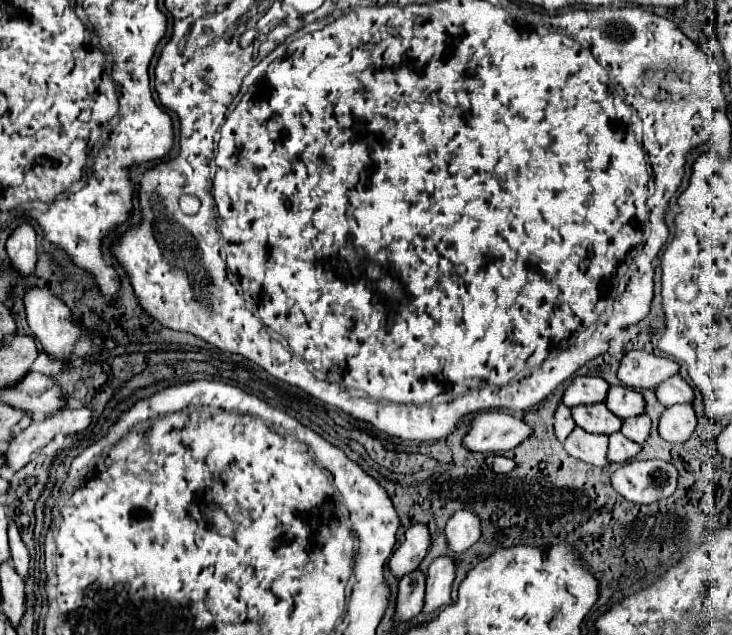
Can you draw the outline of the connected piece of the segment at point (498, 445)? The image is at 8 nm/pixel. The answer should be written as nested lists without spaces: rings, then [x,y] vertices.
[[[502,411],[478,413],[470,421],[470,429],[462,439],[462,445],[480,453],[502,453],[520,445],[530,435],[530,427]]]

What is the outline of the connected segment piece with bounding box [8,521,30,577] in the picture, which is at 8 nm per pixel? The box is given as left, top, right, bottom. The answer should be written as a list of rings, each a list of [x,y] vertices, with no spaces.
[[[10,521],[10,527],[8,527],[8,539],[10,539],[10,555],[12,555],[12,563],[14,563],[14,569],[20,573],[20,575],[28,575],[28,561],[30,561],[30,555],[28,555],[28,549],[26,545],[22,543],[20,539],[20,533],[18,533],[18,525],[14,521]]]

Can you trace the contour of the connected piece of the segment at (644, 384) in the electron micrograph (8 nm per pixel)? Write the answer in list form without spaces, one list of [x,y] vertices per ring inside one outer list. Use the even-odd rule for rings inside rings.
[[[646,351],[626,353],[618,367],[618,379],[626,387],[634,389],[656,389],[656,385],[660,385],[676,373],[678,365],[674,361]]]

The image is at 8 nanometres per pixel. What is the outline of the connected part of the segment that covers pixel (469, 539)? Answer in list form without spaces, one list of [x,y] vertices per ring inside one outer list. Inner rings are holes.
[[[472,509],[456,511],[446,525],[446,537],[452,555],[464,553],[480,539],[480,517]]]

